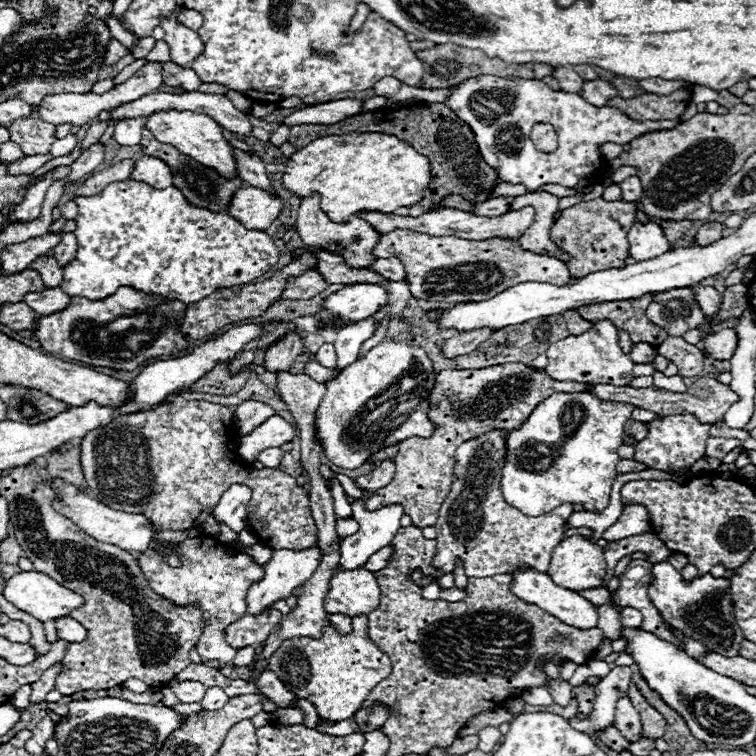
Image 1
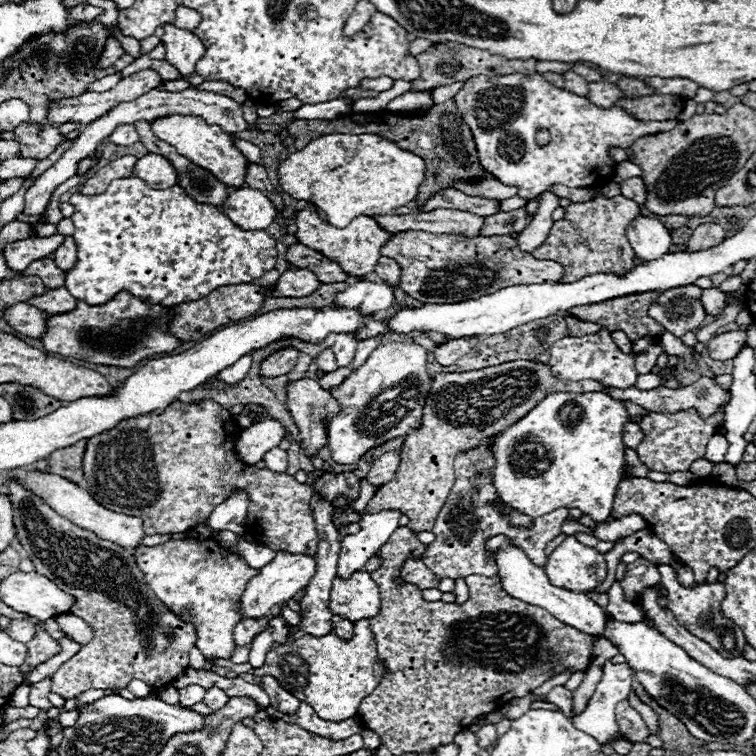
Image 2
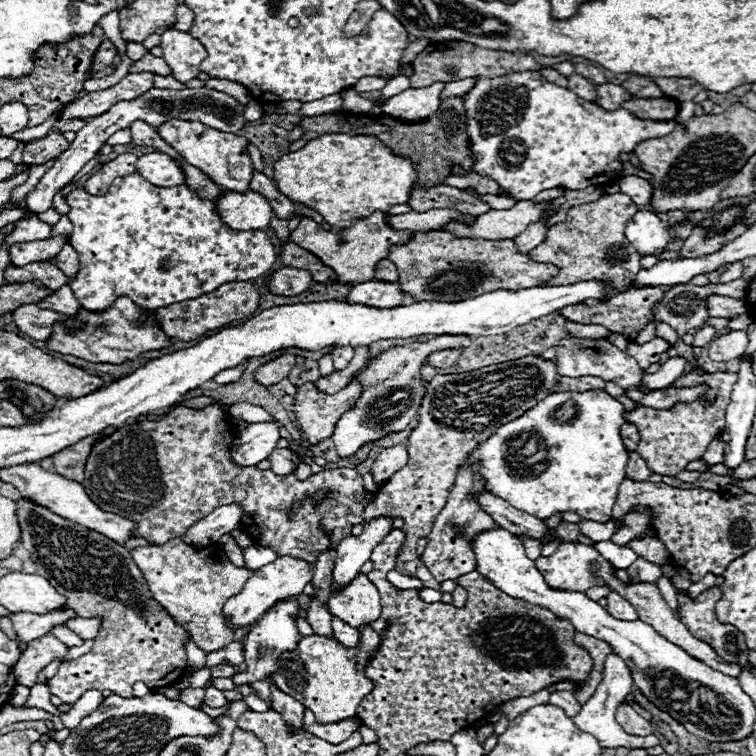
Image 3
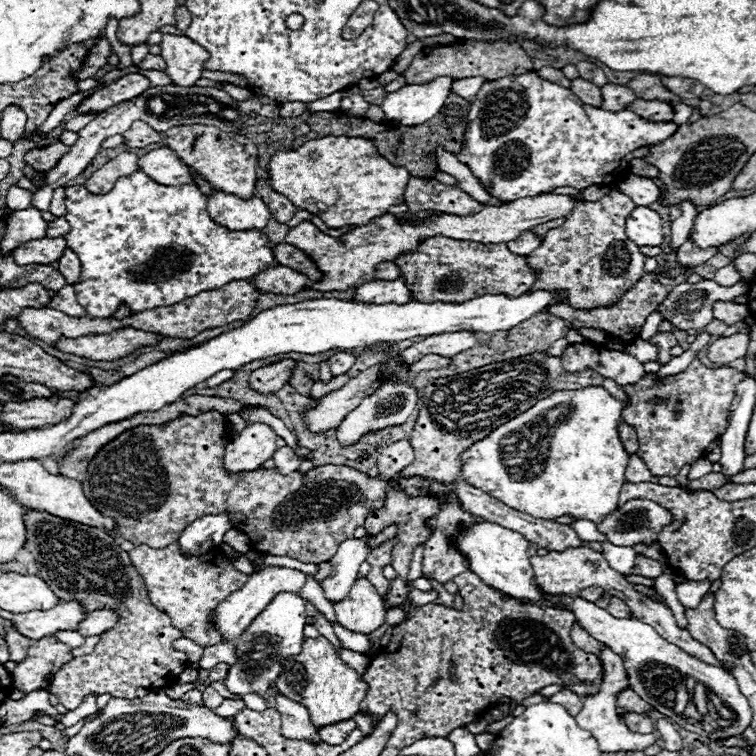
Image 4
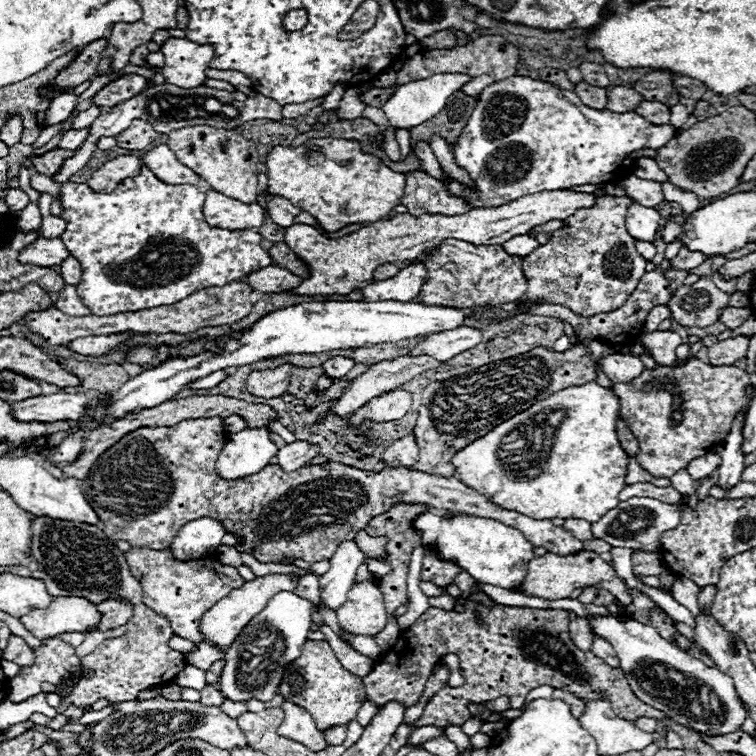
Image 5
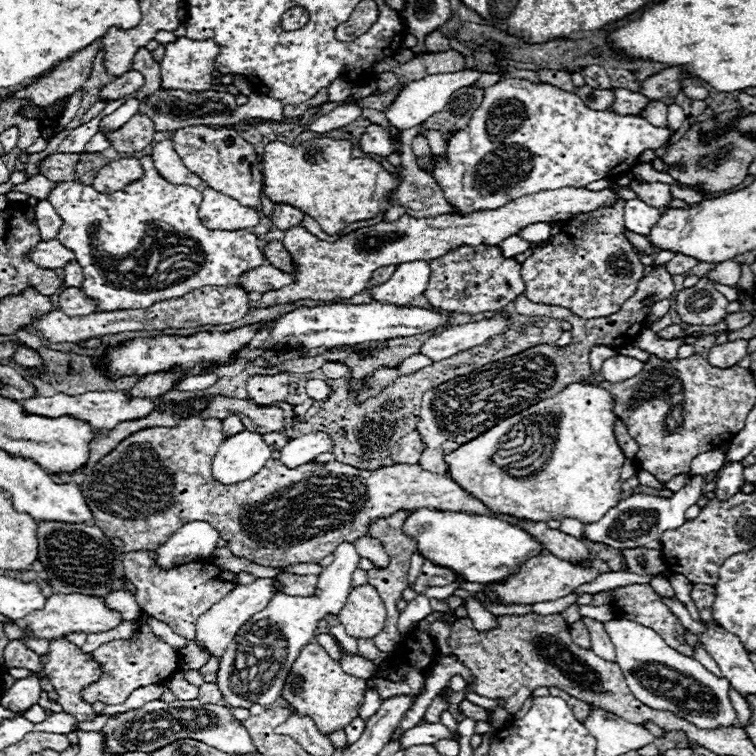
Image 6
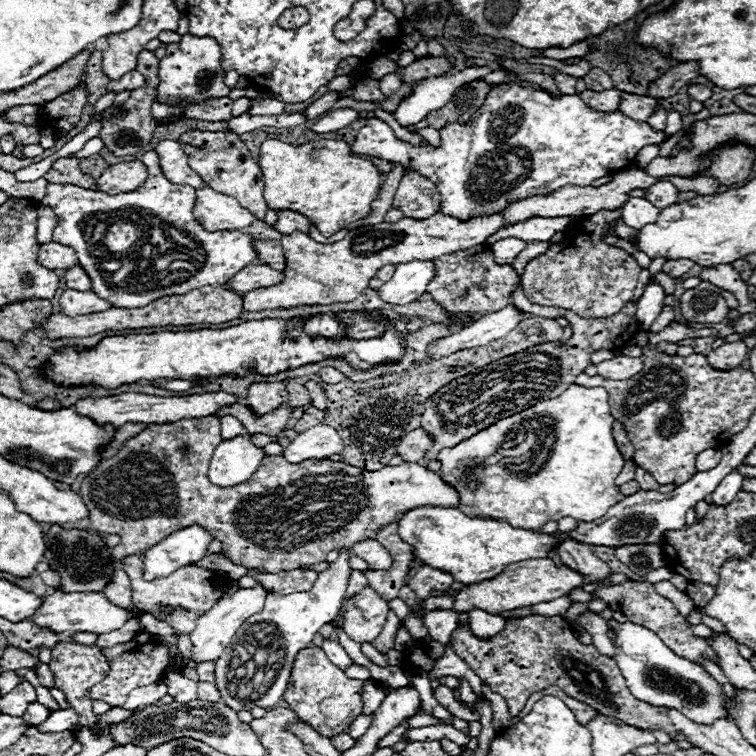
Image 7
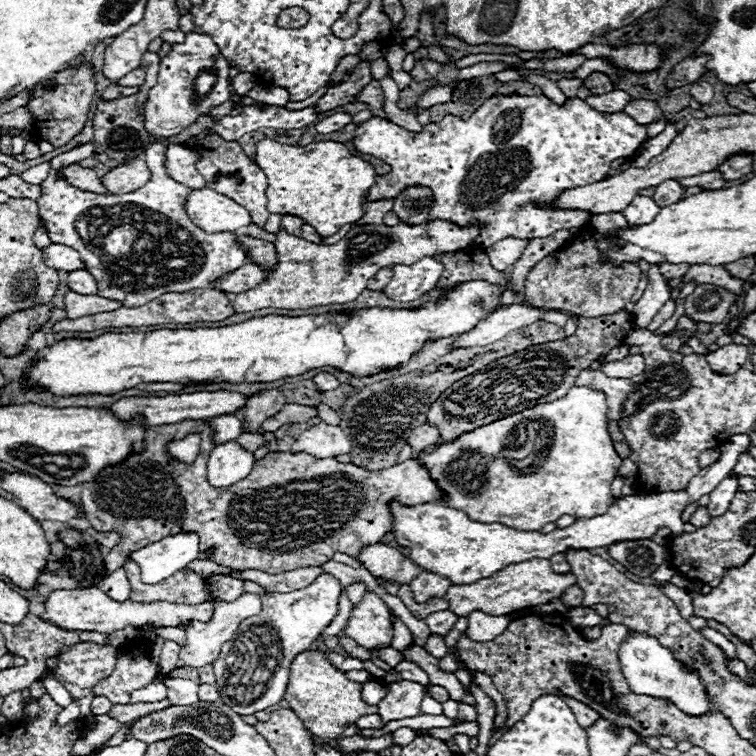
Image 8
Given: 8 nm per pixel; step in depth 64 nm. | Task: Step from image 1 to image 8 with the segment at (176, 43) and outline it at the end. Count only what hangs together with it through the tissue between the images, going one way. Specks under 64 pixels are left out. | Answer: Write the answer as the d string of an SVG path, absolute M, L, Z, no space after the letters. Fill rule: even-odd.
M188 32L186 40L182 44L174 44L172 52L162 58L160 62L160 74L158 74L158 84L150 88L148 100L144 104L144 126L148 128L148 134L152 136L176 136L190 128L200 116L210 116L214 106L220 106L230 100L228 94L228 70L230 64L228 60L220 54L218 46L208 34L198 34L198 32ZM200 74L214 74L216 82L206 98L200 102L192 100L194 94L194 80Z

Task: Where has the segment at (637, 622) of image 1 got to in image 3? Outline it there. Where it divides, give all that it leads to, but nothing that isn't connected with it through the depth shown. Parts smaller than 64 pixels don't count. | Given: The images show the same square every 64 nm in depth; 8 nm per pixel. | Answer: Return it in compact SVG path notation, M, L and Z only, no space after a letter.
M610 592L606 598L608 598L608 606L606 608L608 608L608 612L612 616L616 616L620 620L636 620L638 618L638 614L632 608L632 604L626 602L622 596L618 596L616 592Z

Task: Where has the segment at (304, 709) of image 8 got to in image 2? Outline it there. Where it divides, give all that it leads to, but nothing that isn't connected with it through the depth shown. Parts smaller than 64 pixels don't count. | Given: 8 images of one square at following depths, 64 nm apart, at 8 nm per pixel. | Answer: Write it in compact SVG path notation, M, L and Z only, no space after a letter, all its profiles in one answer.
M358 620L354 624L354 638L350 642L340 640L336 634L326 634L326 636L320 636L320 638L304 634L302 638L290 640L284 646L272 648L270 654L266 656L266 664L258 670L252 670L252 672L256 676L264 676L264 674L276 676L278 684L286 692L292 692L292 696L296 696L298 700L310 704L318 718L322 718L326 722L340 722L340 720L346 720L346 718L352 718L352 716L358 714L360 702L376 688L376 684L380 682L380 676L386 672L384 666L380 666L376 662L376 656L378 656L376 640L374 640L374 634L368 626L368 620Z

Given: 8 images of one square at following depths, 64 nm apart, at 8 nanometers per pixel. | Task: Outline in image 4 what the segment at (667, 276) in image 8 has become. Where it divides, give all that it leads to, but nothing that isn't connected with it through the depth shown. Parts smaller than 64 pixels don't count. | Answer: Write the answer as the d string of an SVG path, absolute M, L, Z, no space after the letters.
M686 240L678 252L676 252L676 260L680 266L700 266L704 264L708 258L712 258L714 254L718 252L718 248L708 248L708 250L702 250L698 246L694 246L692 240Z

